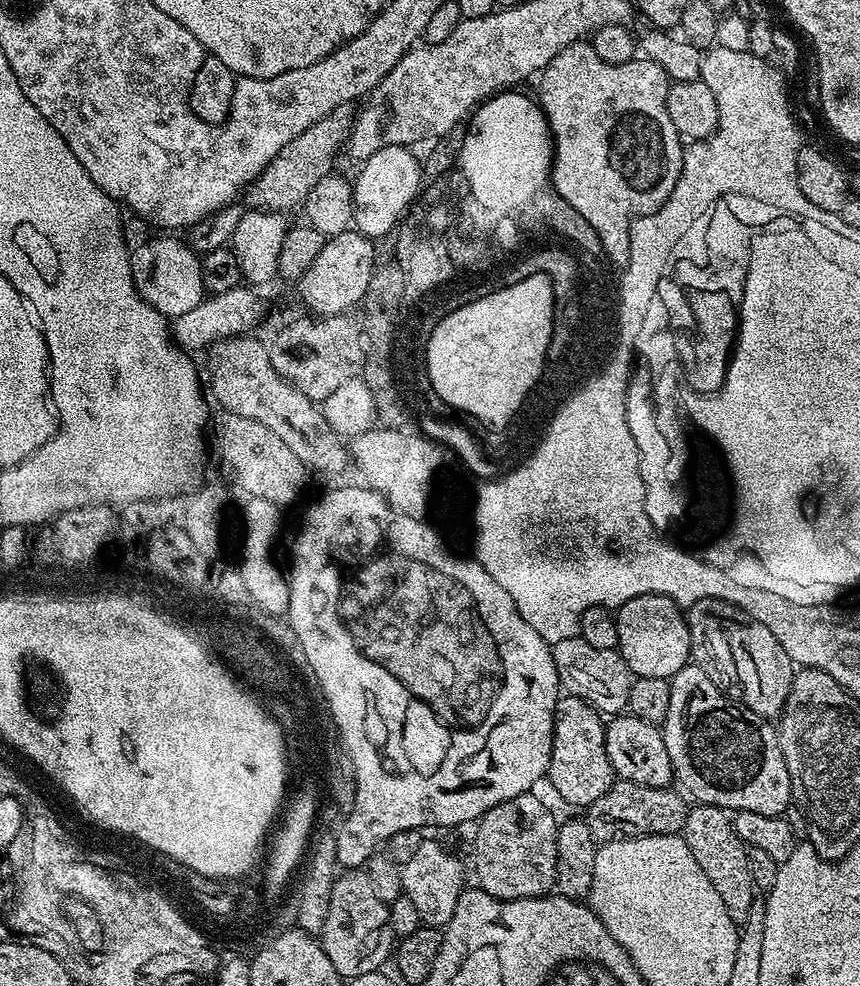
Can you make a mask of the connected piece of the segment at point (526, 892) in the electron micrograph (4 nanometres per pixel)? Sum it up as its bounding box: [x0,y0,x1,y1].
[472,792,557,900]

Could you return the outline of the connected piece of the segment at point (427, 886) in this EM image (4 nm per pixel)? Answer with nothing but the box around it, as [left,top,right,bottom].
[400,839,464,929]

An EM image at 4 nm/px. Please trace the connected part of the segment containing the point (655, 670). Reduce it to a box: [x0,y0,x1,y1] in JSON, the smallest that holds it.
[615,592,694,680]

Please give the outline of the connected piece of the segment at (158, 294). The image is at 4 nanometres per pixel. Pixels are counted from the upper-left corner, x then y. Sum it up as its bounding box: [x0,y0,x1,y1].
[131,234,206,318]

